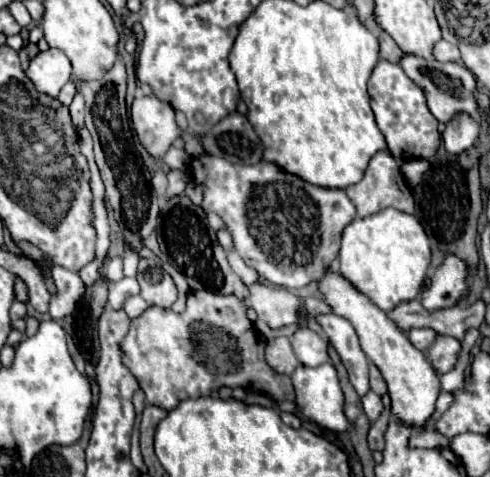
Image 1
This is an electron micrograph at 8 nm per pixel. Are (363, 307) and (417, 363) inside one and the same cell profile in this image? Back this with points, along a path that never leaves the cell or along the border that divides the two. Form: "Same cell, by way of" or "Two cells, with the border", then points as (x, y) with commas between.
Same cell, by way of (380, 321), (417, 360)

